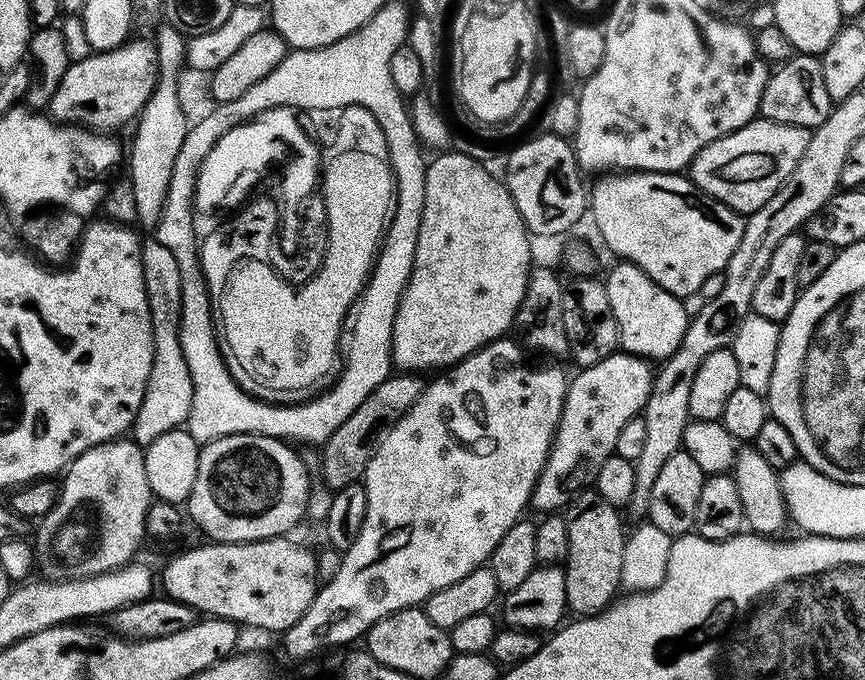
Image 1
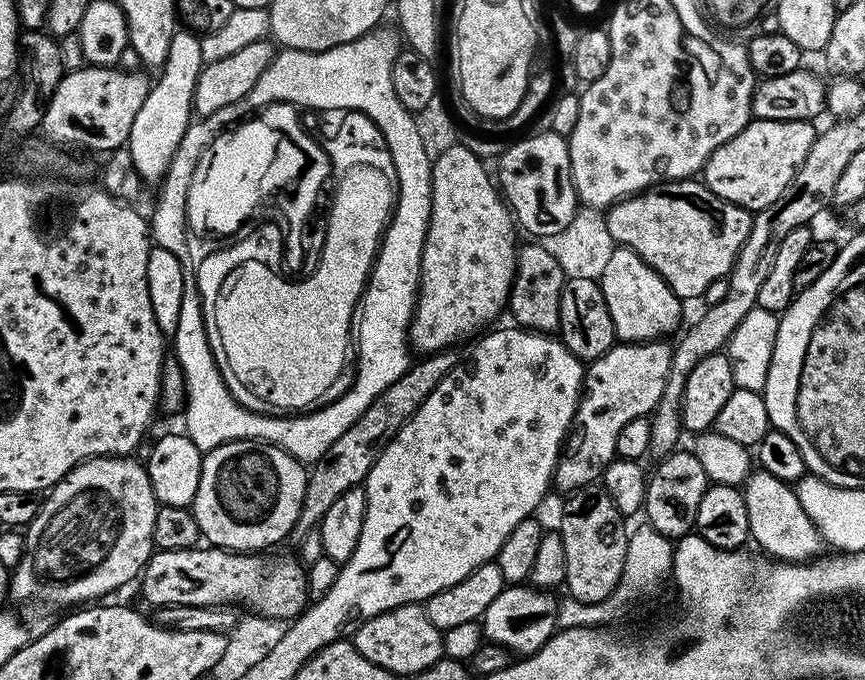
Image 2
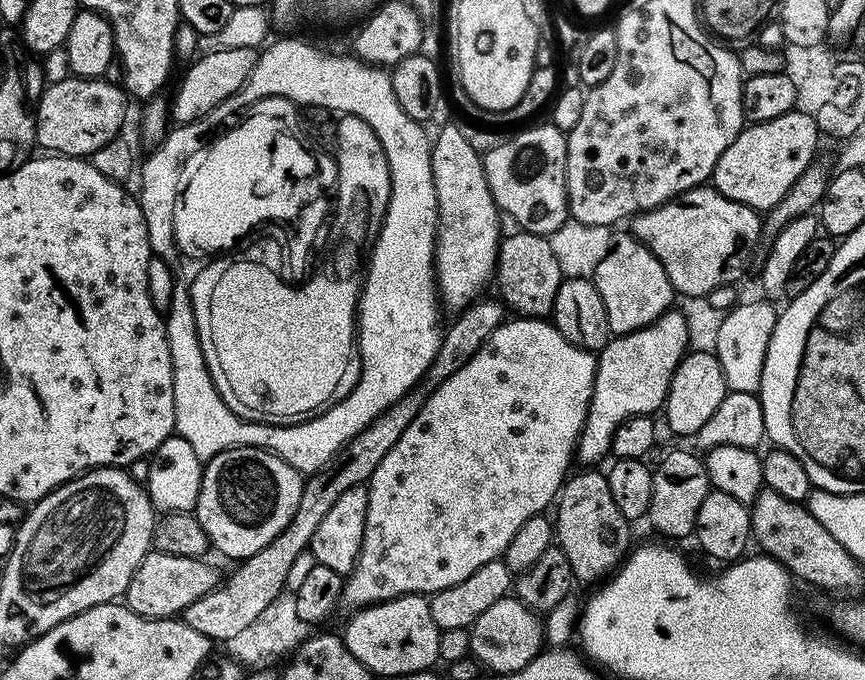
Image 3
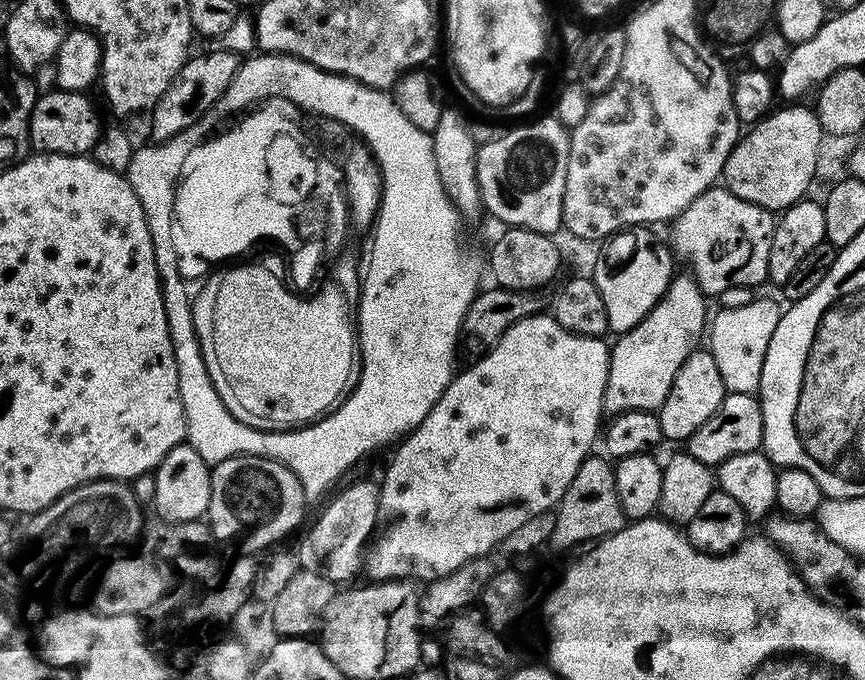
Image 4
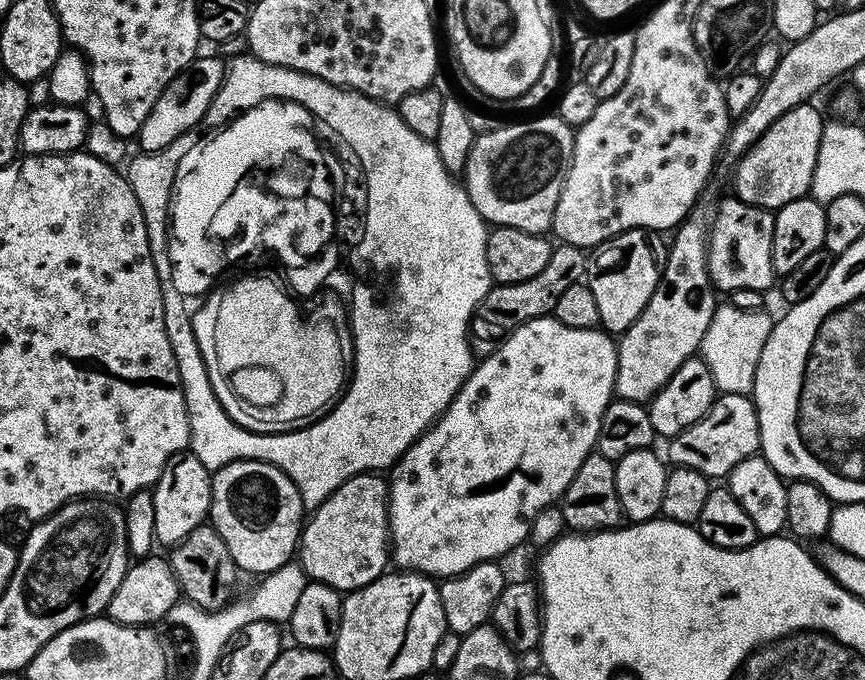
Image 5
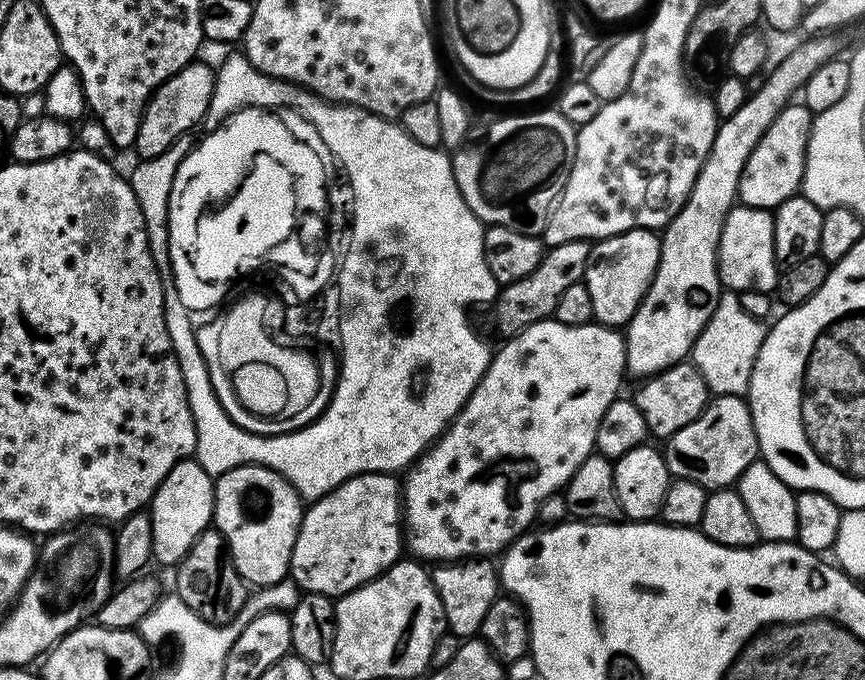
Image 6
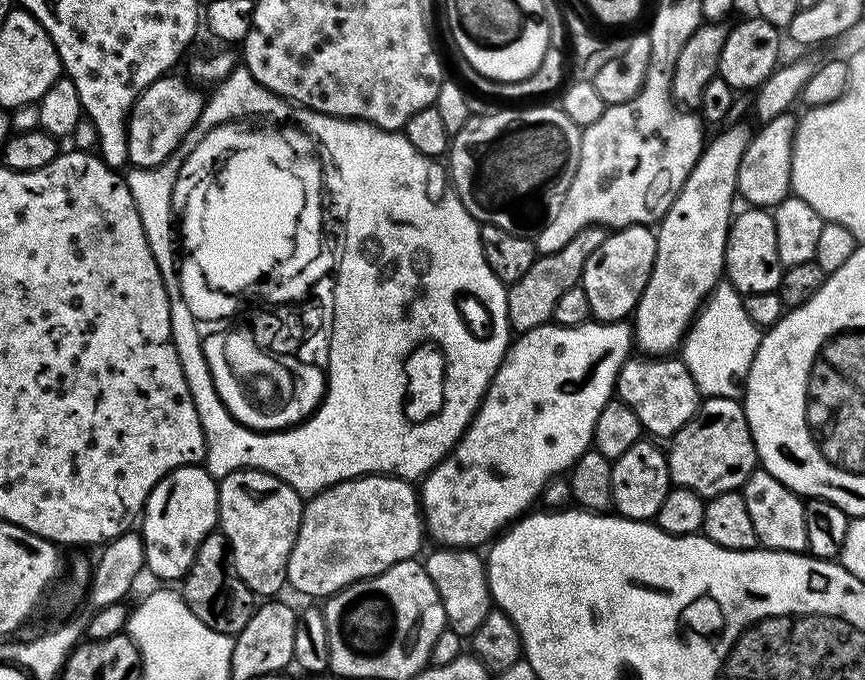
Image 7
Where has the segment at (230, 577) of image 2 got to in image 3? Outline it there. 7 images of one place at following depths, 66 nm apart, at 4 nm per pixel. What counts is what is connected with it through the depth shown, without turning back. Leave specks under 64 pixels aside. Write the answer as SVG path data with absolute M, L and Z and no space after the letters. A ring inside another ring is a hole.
M155 550L148 552L131 578L124 600L132 612L148 619L167 619L183 613L186 606L217 587L220 577L205 559L182 558Z

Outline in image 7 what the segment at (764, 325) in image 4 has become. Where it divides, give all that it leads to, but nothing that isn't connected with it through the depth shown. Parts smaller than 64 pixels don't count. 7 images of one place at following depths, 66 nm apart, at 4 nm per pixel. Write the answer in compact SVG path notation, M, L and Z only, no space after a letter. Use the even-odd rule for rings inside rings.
M721 282L704 301L700 315L684 335L682 359L701 394L735 400L744 395L744 381L748 379L761 339L761 329L746 314L744 296L731 284Z

